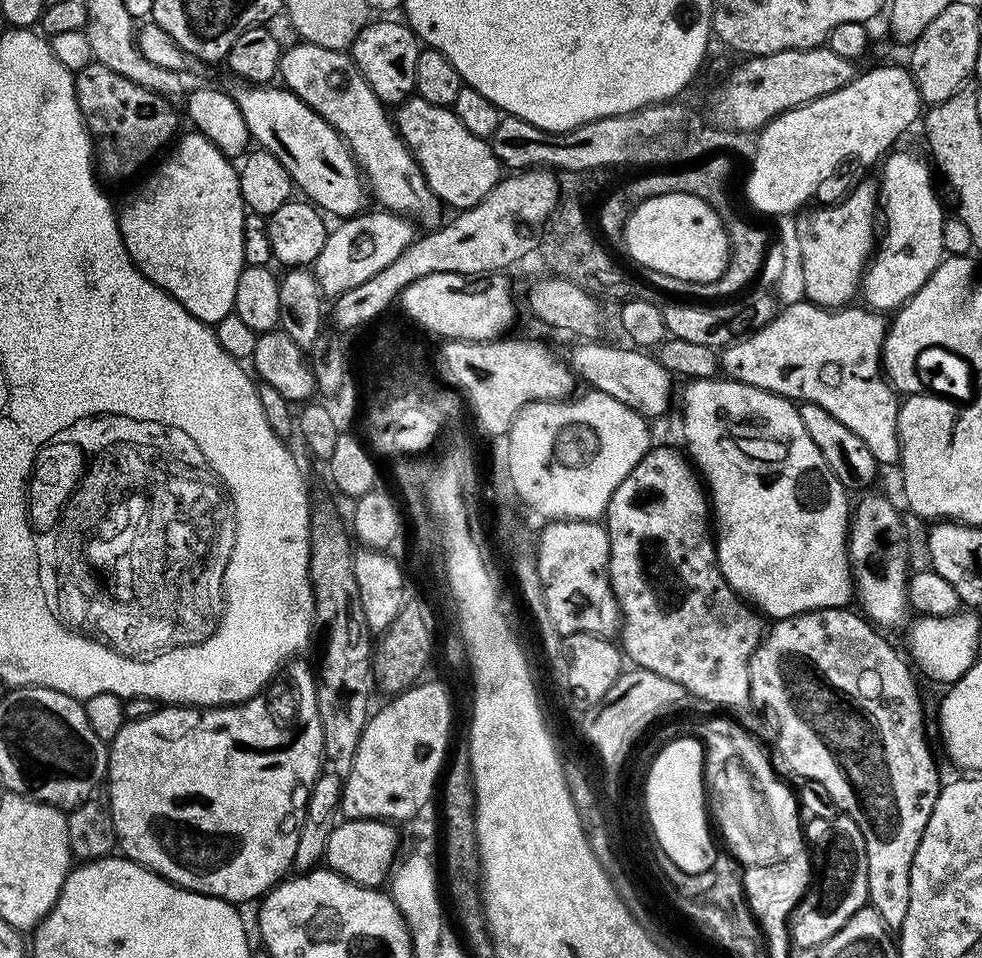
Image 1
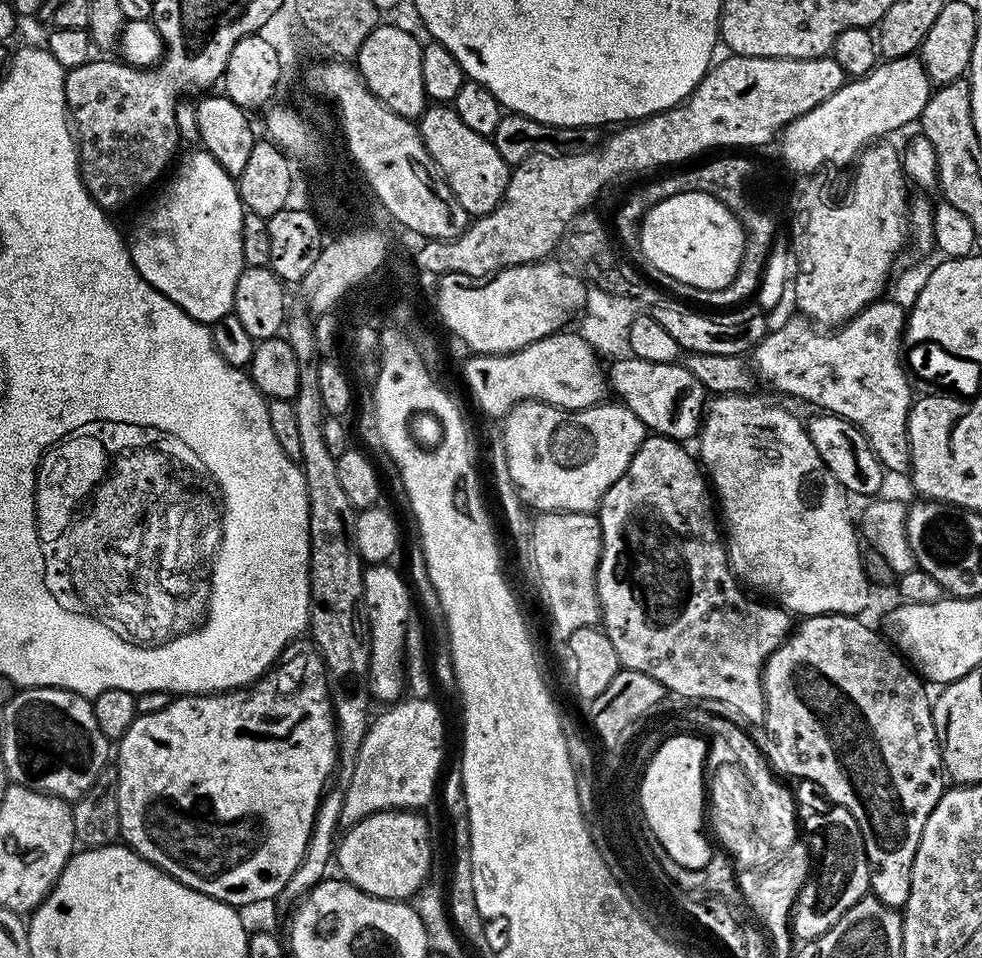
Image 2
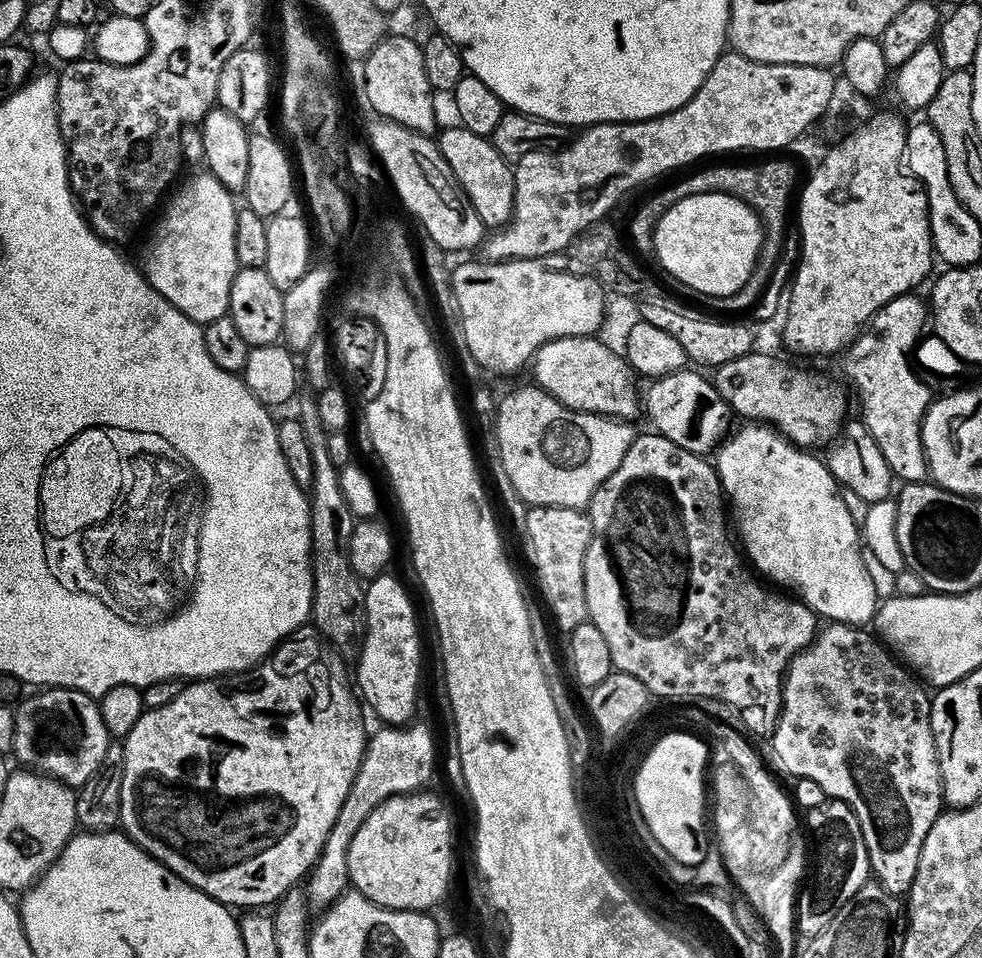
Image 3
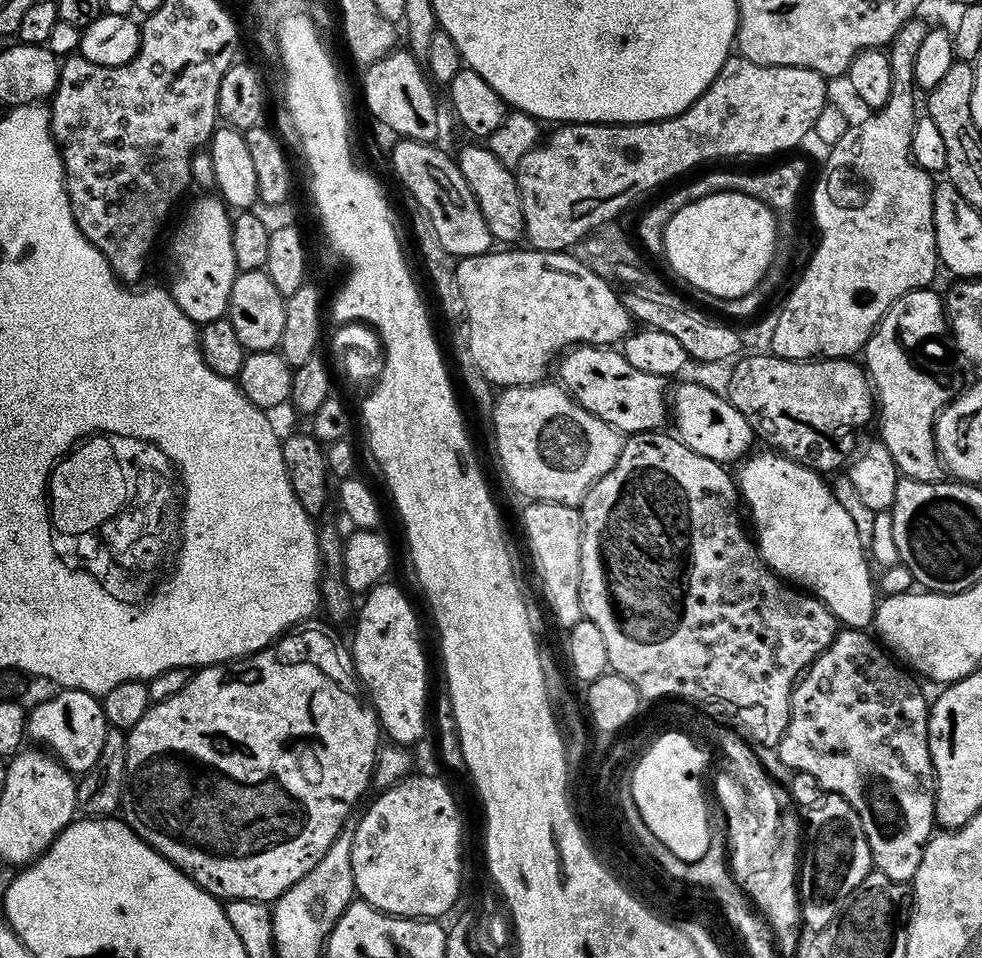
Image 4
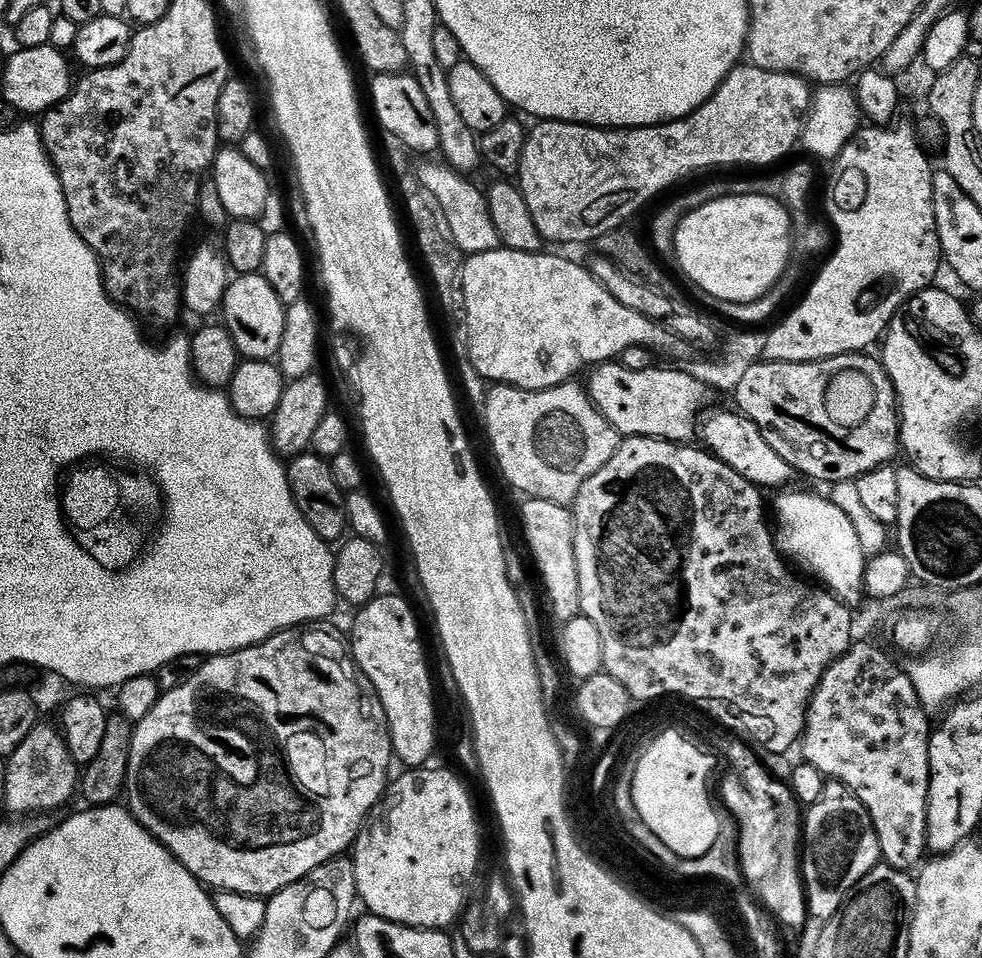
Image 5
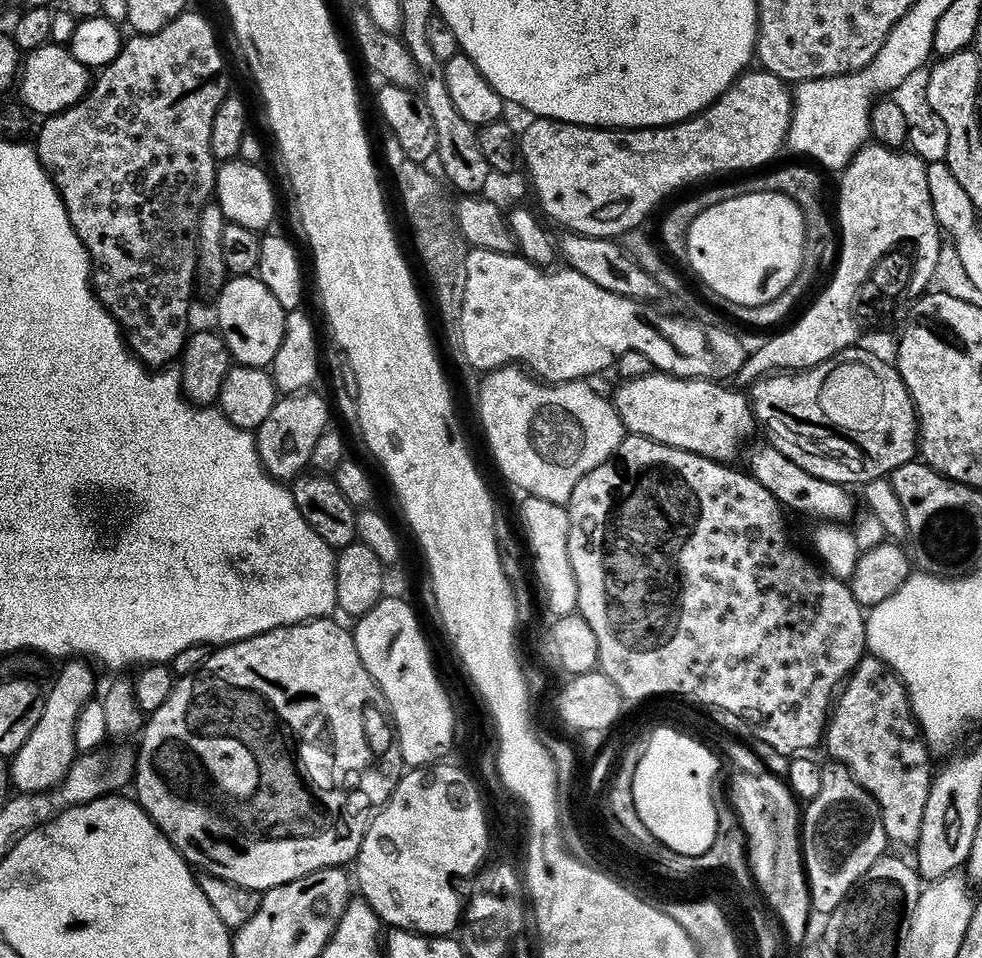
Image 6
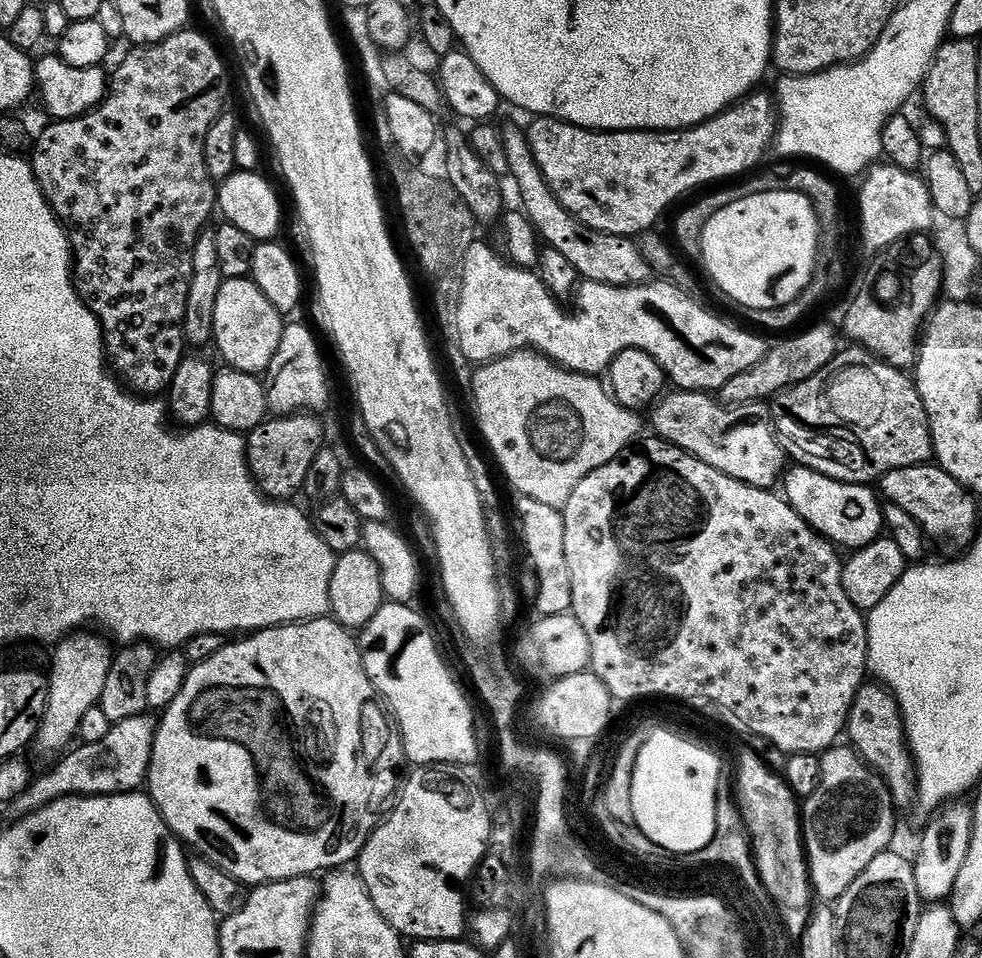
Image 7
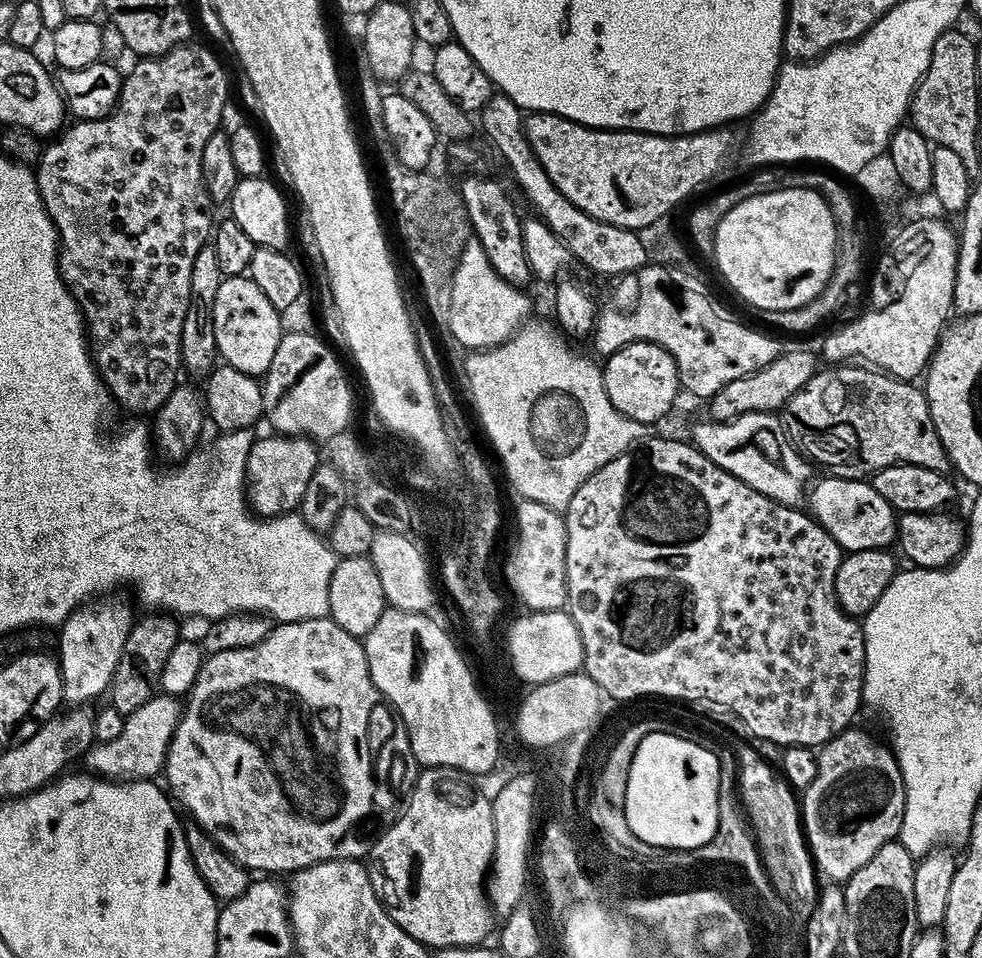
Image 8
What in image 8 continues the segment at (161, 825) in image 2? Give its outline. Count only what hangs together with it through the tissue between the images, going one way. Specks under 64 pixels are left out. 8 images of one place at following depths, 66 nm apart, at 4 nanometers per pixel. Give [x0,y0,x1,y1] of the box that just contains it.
[162,618,381,874]

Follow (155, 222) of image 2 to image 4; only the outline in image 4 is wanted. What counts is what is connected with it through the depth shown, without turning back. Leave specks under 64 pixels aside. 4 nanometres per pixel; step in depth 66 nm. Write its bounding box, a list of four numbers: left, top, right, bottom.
[170,194,238,326]

